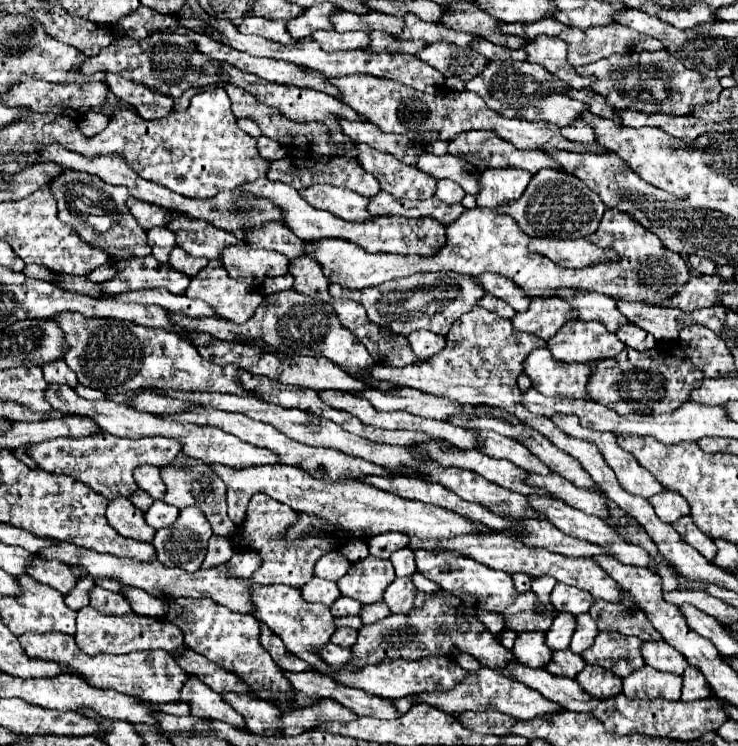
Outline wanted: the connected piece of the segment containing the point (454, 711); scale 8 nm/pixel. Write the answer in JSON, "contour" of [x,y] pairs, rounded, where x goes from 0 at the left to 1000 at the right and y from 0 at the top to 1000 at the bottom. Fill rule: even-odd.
{"contour":[[[650,894],[648,899],[631,899],[629,916],[623,916],[623,921],[615,921],[612,926],[585,926],[580,932],[553,932],[547,937],[531,937],[528,942],[537,948],[539,958],[547,958],[561,942],[580,942],[602,956],[610,956],[610,958],[623,958],[629,953],[645,953],[645,956],[680,953],[699,964],[724,964],[729,958],[753,953],[753,942],[737,937],[729,926],[713,921],[710,916],[691,913],[688,908],[675,905],[672,899],[667,899],[661,894]]]}

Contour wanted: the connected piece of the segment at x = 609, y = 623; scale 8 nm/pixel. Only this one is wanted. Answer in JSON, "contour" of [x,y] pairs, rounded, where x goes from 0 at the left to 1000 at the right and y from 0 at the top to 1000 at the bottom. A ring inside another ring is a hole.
{"contour":[[[805,803],[799,827],[813,846],[837,846],[843,851],[862,851],[870,859],[897,859],[897,851],[878,835],[878,827],[867,816],[851,816],[843,808],[818,808]]]}

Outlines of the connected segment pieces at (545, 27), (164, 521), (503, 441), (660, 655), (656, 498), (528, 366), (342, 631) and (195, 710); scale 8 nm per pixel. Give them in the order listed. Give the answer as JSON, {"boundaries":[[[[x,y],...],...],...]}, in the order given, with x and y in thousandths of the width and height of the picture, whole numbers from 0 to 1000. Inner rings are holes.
{"boundaries":[[[[734,25],[732,31],[683,31],[678,36],[683,44],[688,47],[705,47],[713,52],[726,52],[732,47],[743,47],[743,50],[756,50],[762,55],[767,55],[770,60],[770,82],[783,90],[783,87],[797,87],[805,84],[810,79],[835,74],[835,71],[859,71],[859,68],[892,68],[894,58],[886,50],[870,47],[858,39],[846,36],[846,34],[824,34],[824,36],[802,36],[802,39],[780,39],[780,36],[770,36],[753,25]]],[[[209,672],[209,677],[198,685],[198,701],[211,712],[230,706],[238,696],[241,696],[241,682],[222,672]]],[[[645,578],[650,583],[650,588],[656,588],[656,594],[650,594],[650,605],[672,613],[672,615],[688,615],[694,621],[699,621],[699,626],[715,631],[715,634],[729,634],[729,637],[743,637],[745,629],[726,615],[707,594],[702,594],[699,588],[688,588],[678,580],[669,578]]],[[[873,862],[870,865],[873,886],[875,891],[892,897],[892,899],[905,899],[913,905],[924,905],[927,897],[932,894],[930,883],[905,862]]],[[[900,655],[900,658],[878,666],[878,672],[883,674],[889,690],[894,690],[894,696],[900,696],[900,701],[913,701],[919,693],[935,688],[930,669],[921,661],[908,658],[908,655]]],[[[743,465],[721,471],[710,484],[710,500],[734,529],[799,535],[791,521],[799,497],[802,487],[759,487],[748,481]]],[[[458,840],[447,859],[455,862],[455,865],[463,865],[463,867],[477,867],[477,865],[482,862],[482,854],[485,854],[485,846],[482,846],[482,843],[474,843],[474,840]]],[[[255,905],[255,916],[249,916],[244,926],[244,940],[257,948],[257,956],[266,961],[282,961],[306,966],[314,975],[331,975],[331,961],[325,961],[309,942],[301,940],[298,929],[287,926],[279,916],[266,910],[266,905]]]]}

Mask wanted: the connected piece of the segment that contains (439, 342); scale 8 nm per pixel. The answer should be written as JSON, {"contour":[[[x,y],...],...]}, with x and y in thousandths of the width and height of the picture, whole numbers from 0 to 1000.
{"contour":[[[561,444],[558,449],[550,452],[561,476],[569,481],[585,479],[588,473],[593,473],[602,465],[602,452],[596,449],[585,449],[580,444]]]}

